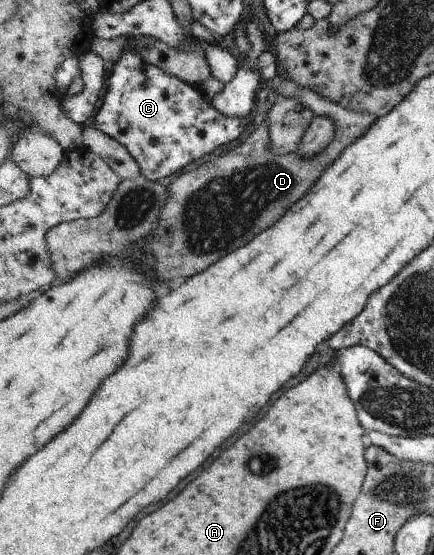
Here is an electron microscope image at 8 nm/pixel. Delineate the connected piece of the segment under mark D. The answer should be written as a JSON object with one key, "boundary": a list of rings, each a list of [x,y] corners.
{"boundary":[[[278,56],[275,58],[278,74],[271,81],[267,81],[273,94],[297,99],[314,113],[314,117],[331,118],[335,125],[333,142],[326,151],[313,159],[299,157],[295,153],[275,155],[270,148],[269,120],[266,120],[237,148],[213,158],[211,162],[191,172],[185,172],[169,187],[169,203],[156,229],[155,238],[150,239],[161,278],[175,280],[201,274],[227,252],[241,248],[253,236],[273,226],[291,204],[303,198],[303,194],[319,178],[319,174],[323,174],[376,122],[377,117],[372,113],[345,109],[306,87],[298,86],[287,78],[281,59]]]}

